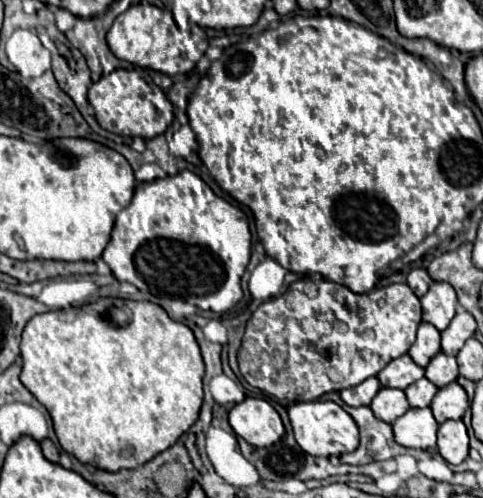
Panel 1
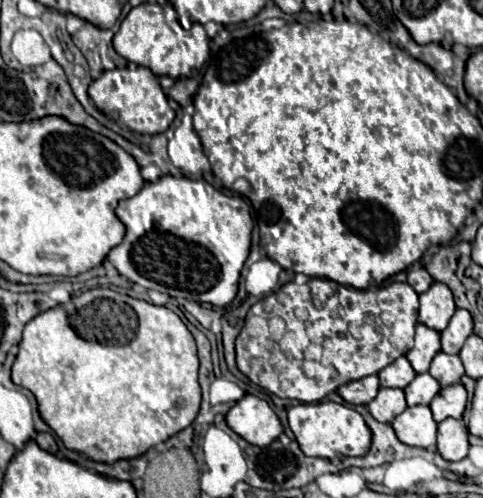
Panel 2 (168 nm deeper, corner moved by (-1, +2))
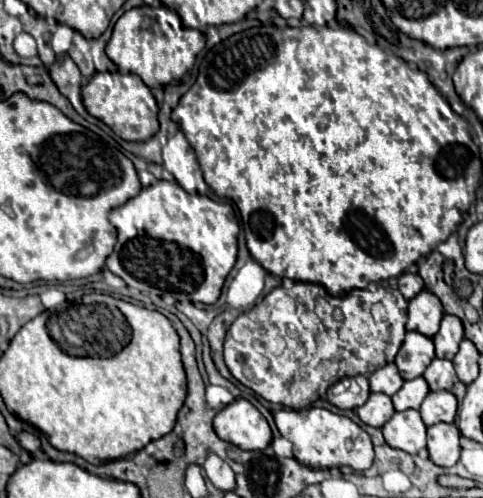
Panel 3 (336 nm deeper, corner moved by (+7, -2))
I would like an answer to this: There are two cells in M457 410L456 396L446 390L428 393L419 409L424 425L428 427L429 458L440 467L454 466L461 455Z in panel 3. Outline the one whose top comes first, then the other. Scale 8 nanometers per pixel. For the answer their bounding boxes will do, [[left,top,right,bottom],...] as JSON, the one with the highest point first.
[[419,391,458,427],[428,423,461,468]]

